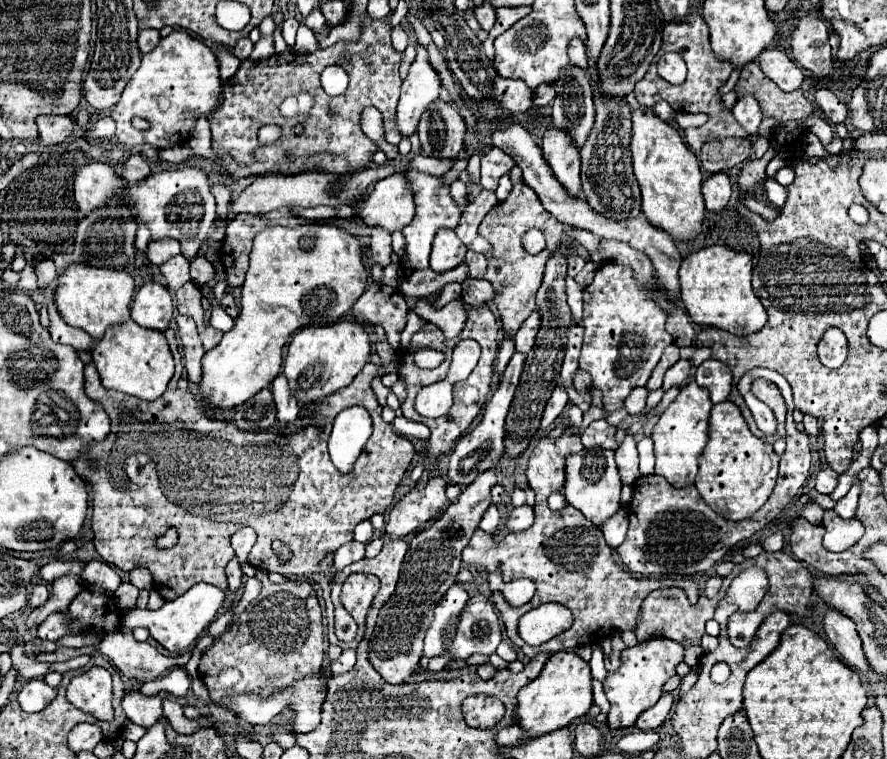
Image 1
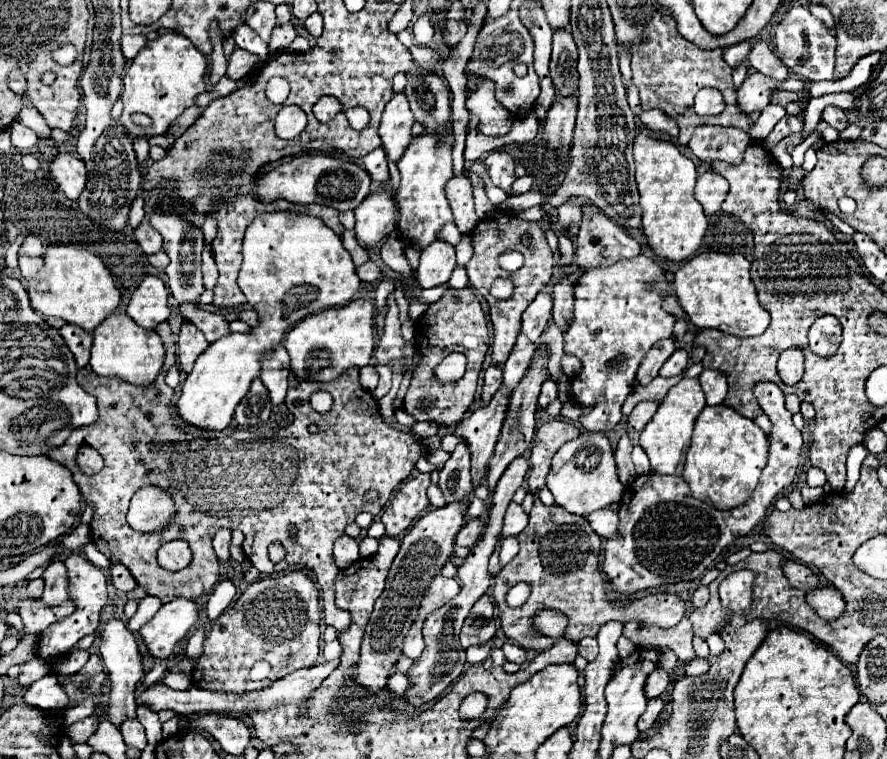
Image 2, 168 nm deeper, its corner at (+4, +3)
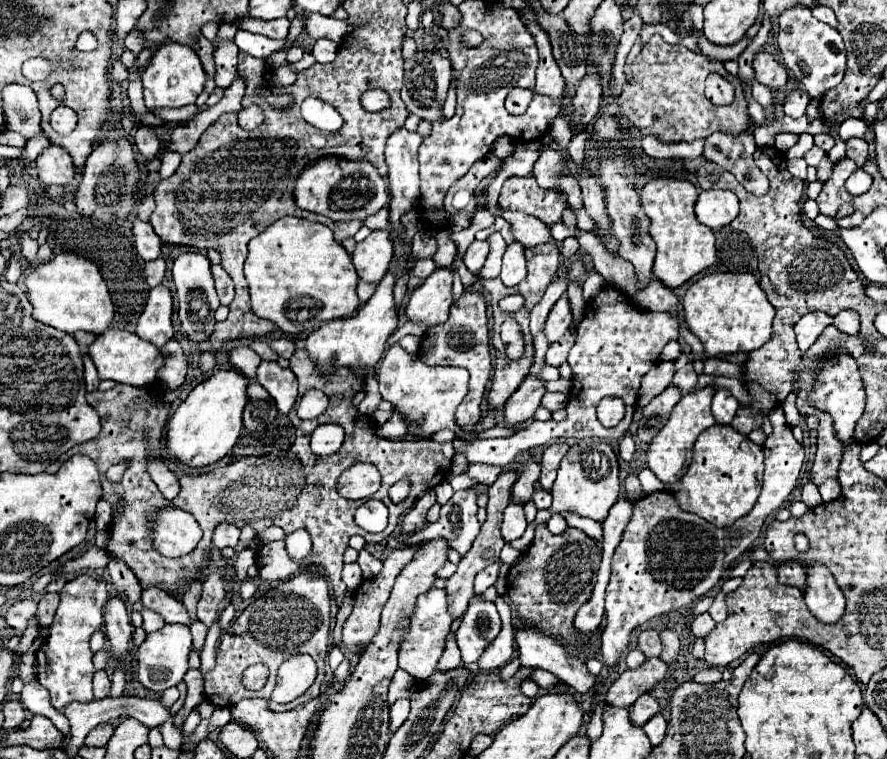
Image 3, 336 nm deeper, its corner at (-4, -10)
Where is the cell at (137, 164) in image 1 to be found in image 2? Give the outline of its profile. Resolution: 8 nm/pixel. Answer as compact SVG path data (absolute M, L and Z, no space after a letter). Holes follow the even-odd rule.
M136 137L132 141L132 145L134 145L134 151L136 151L138 163L144 163L148 159L148 139L146 137Z

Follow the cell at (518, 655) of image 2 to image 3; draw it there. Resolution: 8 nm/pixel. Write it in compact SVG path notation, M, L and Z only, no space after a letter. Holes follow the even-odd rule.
M534 670L532 680L534 680L540 688L554 688L554 686L558 686L558 684L560 684L560 680L558 680L554 674L544 672L544 670Z

